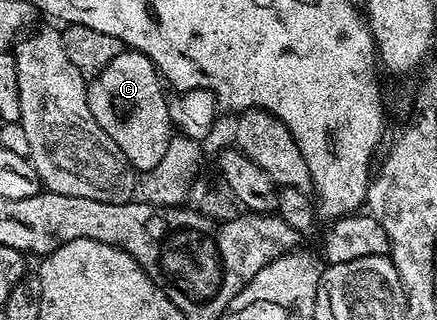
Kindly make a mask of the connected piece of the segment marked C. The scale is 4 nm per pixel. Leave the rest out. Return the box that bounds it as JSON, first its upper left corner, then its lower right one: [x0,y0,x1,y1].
[87,48,173,172]

